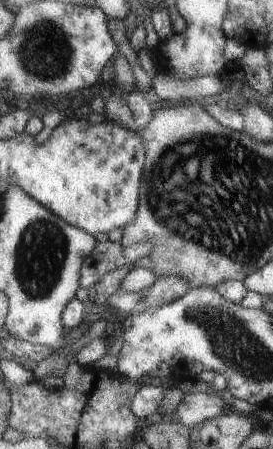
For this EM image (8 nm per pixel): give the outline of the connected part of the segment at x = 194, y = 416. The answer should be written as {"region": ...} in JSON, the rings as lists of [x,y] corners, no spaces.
{"region":[[[188,392],[184,401],[174,411],[176,413],[174,423],[182,423],[188,429],[197,428],[204,421],[218,417],[228,409],[230,409],[228,401],[220,395]]]}

